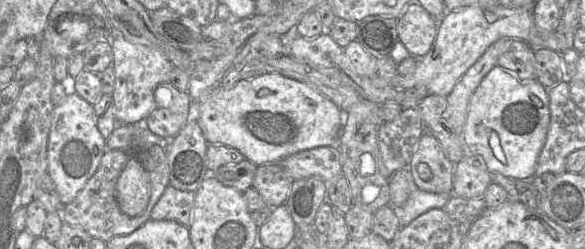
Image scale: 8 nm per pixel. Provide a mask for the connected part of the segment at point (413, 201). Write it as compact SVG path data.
M415 188L403 205L393 209L401 227L404 227L430 209L445 207L452 195L453 193L432 193Z

